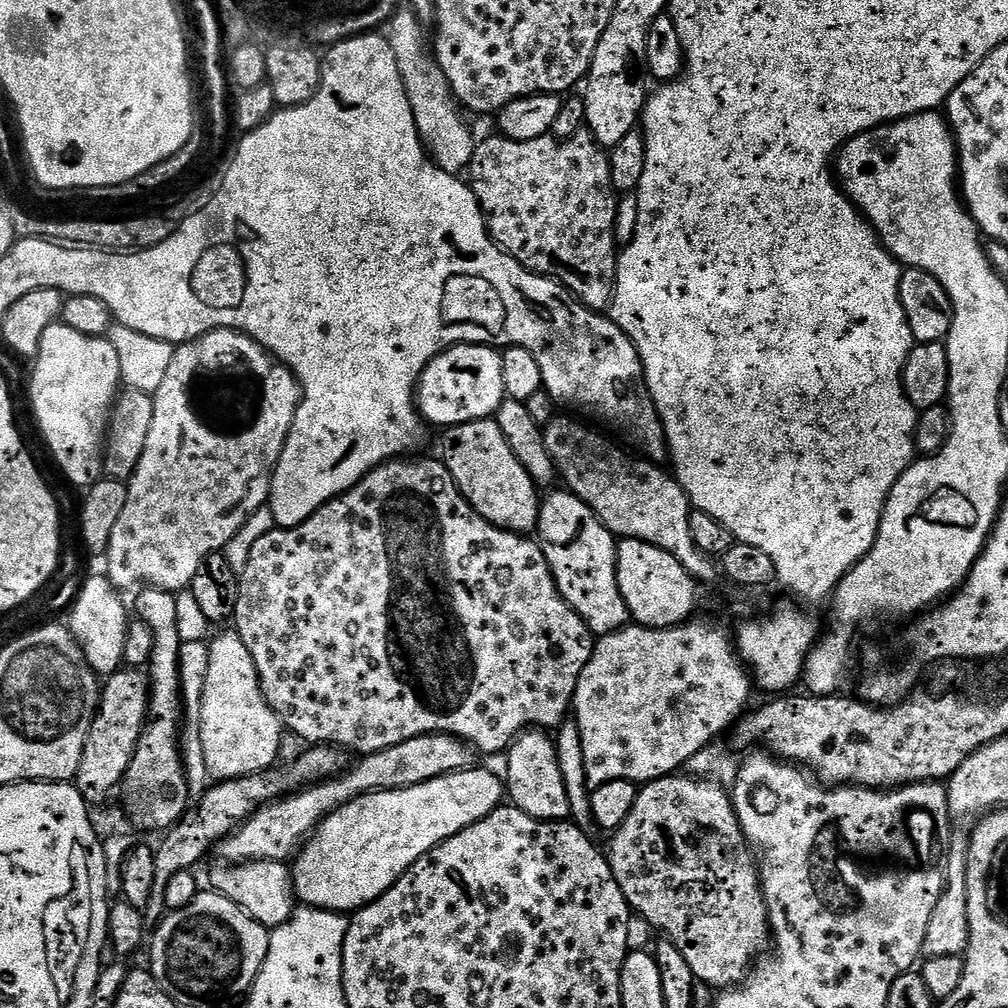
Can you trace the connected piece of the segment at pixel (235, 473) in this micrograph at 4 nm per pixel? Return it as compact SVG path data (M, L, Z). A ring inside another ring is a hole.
M232 328L208 332L173 351L170 370L152 396L156 413L146 450L142 450L136 472L127 481L126 506L106 549L106 575L116 589L151 586L180 594L191 585L202 558L225 548L242 530L242 522L269 503L272 474L286 446L300 394L295 374L265 352L261 344Z

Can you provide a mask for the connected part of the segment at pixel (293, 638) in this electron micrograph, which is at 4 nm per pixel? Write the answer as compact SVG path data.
M397 458L382 464L367 476L361 478L349 492L344 492L341 496L336 496L333 500L322 505L315 514L306 518L296 528L275 527L266 538L258 538L254 542L254 550L250 550L250 562L246 562L246 570L239 573L240 589L238 590L238 602L236 603L236 614L234 617L234 630L242 638L246 650L250 650L250 658L254 658L254 666L258 670L260 679L260 689L266 698L268 705L276 711L276 717L280 719L281 725L288 728L296 736L308 740L309 745L330 744L341 750L347 750L352 754L367 754L370 752L381 752L390 746L398 746L398 742L406 742L410 738L419 736L429 736L435 732L446 732L449 736L457 736L465 744L471 746L477 753L485 752L488 756L496 756L507 753L516 737L522 732L529 730L555 730L569 719L570 709L576 699L576 687L578 678L582 670L586 670L586 662L590 662L592 649L594 647L594 637L592 631L586 626L586 622L579 614L564 601L564 595L558 590L556 579L552 576L550 566L544 557L544 551L540 548L535 539L519 532L508 532L487 521L470 504L470 502L460 492L450 470L444 464L443 459L436 460L416 460L420 458Z

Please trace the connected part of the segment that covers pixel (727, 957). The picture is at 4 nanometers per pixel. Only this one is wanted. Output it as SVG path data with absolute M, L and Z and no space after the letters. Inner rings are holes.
M673 774L664 776L661 780L649 780L639 789L633 809L630 810L630 814L626 815L626 820L620 827L611 833L610 838L612 838L612 849L607 849L606 855L629 909L635 915L643 916L644 921L665 941L678 948L679 953L690 966L690 970L693 971L695 979L701 985L712 990L727 990L744 983L746 973L753 967L754 961L763 957L770 948L768 903L764 901L764 890L760 882L758 864L754 859L753 849L750 847L748 839L744 837L744 831L736 817L736 807L732 804L731 795L726 791L725 785L718 784L715 780L697 780L696 777L687 774Z

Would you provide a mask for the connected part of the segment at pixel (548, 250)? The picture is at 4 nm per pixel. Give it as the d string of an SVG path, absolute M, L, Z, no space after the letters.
M587 130L574 133L568 140L558 140L551 134L539 136L533 140L509 140L503 134L495 135L490 137L489 140L483 141L481 139L477 143L474 154L472 155L472 163L466 169L466 176L470 181L472 193L478 198L480 209L484 212L484 222L488 226L489 236L492 237L492 240L498 247L503 248L521 266L527 268L530 272L537 272L539 276L548 276L551 280L557 280L576 299L581 300L586 307L597 310L607 309L612 303L612 295L616 289L616 257L618 255L618 245L616 242L616 206L618 203L618 193L610 178L608 152L601 148L599 142Z

